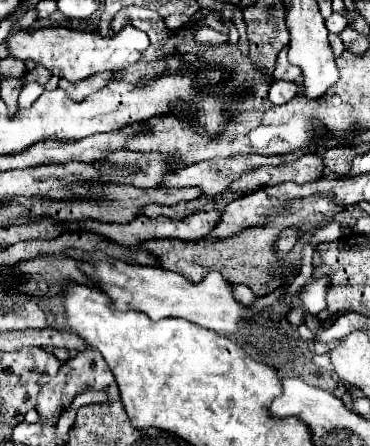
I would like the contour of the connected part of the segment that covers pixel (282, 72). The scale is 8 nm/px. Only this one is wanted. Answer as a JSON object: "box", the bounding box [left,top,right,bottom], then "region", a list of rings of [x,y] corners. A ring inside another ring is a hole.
{"box":[273,49,301,81],"region":[[[281,49],[277,57],[277,67],[273,73],[273,79],[285,79],[285,81],[297,81],[301,77],[301,69],[295,69],[287,61],[287,49]]]}

